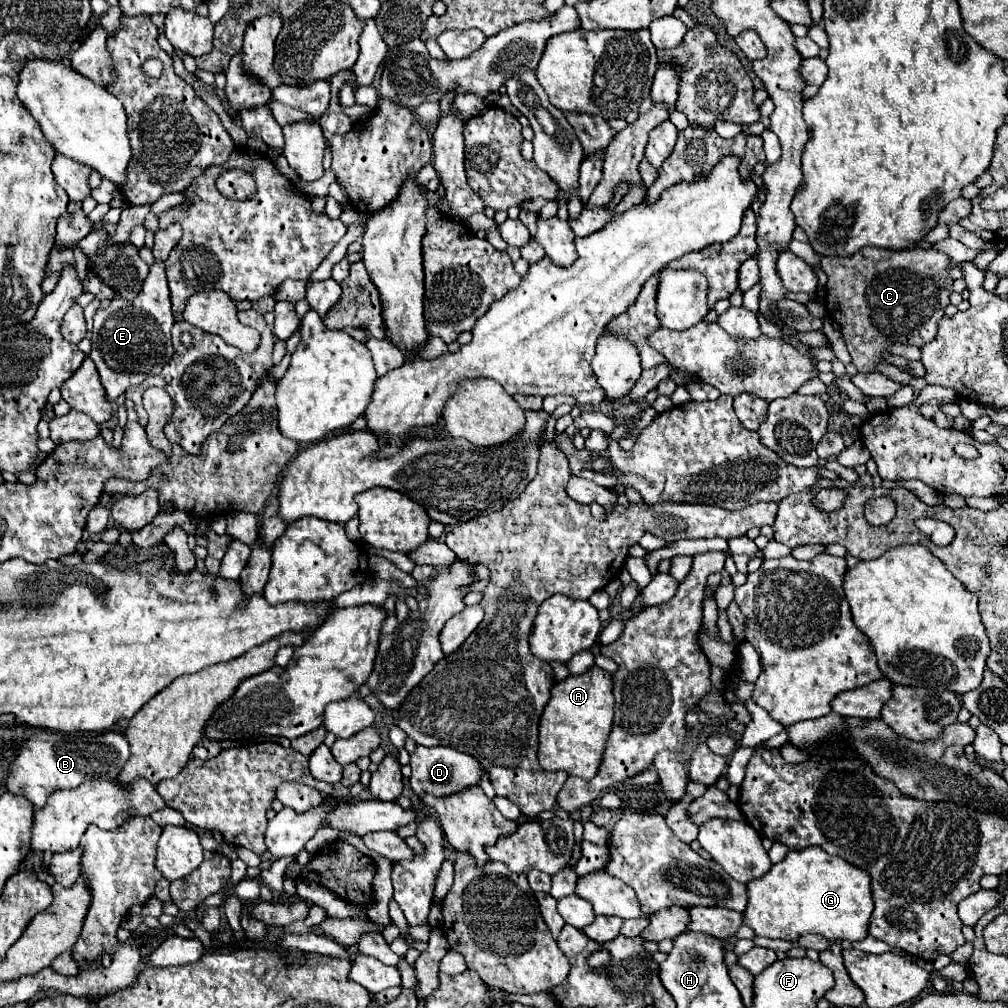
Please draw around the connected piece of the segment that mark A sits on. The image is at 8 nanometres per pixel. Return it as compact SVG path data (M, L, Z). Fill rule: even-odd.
M591 666L585 674L567 676L551 688L551 700L547 702L539 720L539 764L547 772L563 770L569 776L591 780L597 774L605 742L613 724L615 700L611 694L611 674L599 666Z

